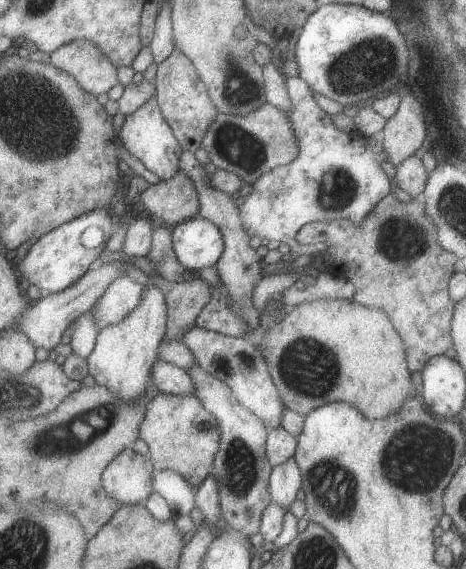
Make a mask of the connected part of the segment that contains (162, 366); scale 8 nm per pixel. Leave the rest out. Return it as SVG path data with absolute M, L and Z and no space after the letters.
M162 358L153 368L153 380L160 392L187 395L197 391L194 377L187 370Z

